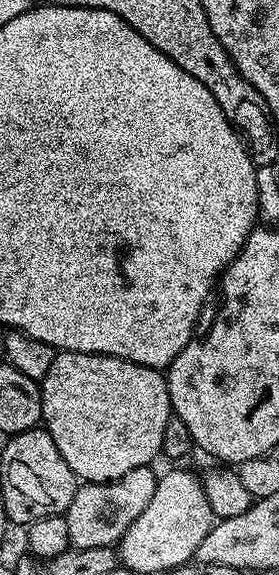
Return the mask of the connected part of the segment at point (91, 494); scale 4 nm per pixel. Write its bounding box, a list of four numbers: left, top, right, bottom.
[64,466,159,549]

